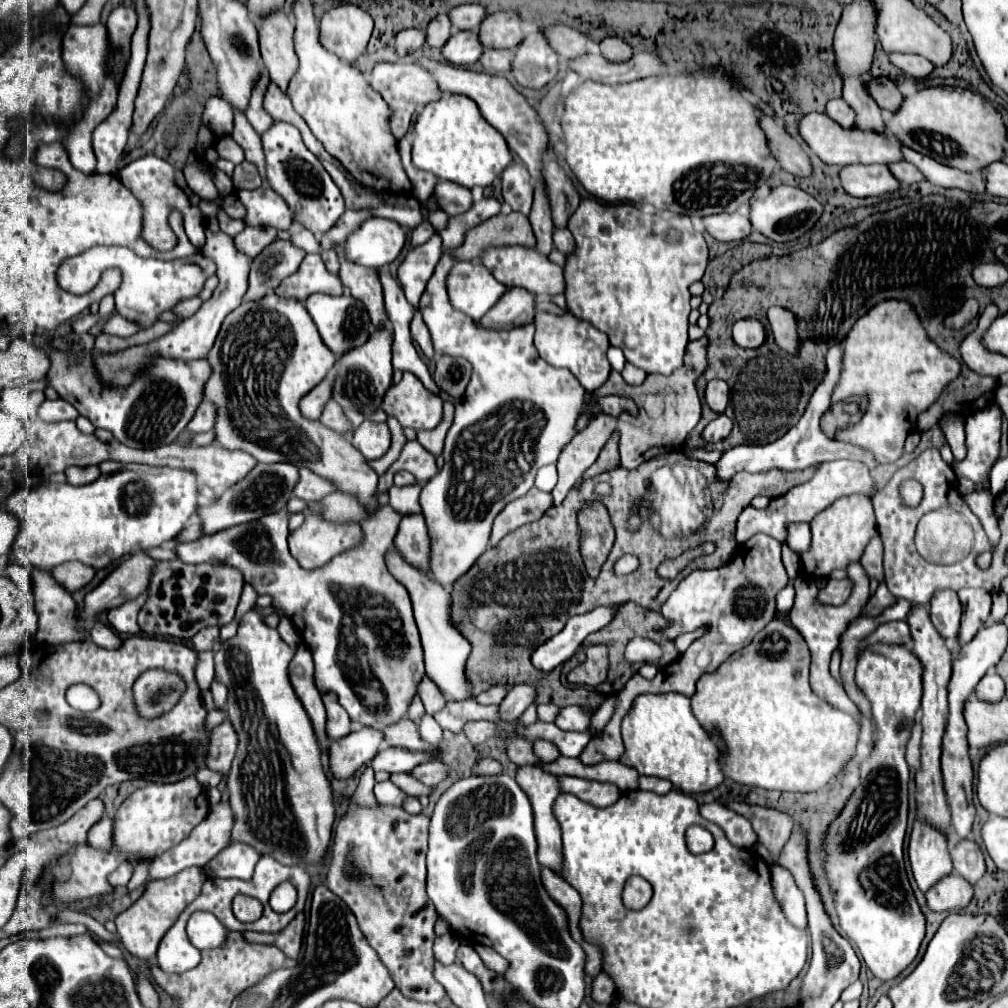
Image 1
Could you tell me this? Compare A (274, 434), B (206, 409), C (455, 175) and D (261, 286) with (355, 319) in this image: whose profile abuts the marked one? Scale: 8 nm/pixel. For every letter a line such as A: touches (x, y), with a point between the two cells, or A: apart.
A: touches (318, 332)
B: apart
C: apart
D: apart

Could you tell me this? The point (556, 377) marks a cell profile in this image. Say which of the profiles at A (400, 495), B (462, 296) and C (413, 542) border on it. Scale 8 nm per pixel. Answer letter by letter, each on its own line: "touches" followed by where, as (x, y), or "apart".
A: touches (418, 500)
B: touches (448, 296)
C: touches (429, 539)

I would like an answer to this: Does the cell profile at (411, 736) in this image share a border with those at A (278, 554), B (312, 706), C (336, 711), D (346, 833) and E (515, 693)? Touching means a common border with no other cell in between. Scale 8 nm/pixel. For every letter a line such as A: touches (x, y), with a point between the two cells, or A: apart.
A: touches (393, 722)
B: apart
C: apart
D: apart
E: apart

